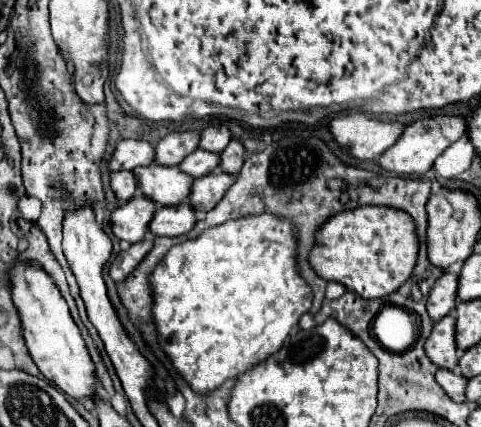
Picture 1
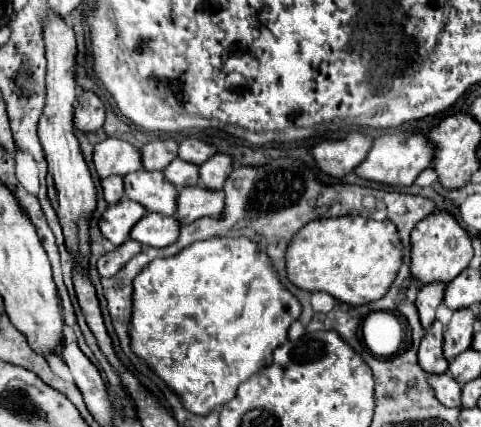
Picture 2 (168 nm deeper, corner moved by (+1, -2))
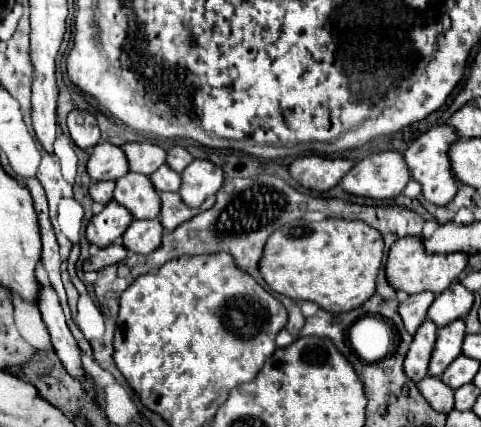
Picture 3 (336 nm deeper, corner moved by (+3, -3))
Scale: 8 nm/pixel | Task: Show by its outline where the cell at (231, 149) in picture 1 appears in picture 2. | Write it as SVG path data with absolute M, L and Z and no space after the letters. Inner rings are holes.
M215 154L199 168L201 184L205 184L205 188L209 190L221 190L231 170L233 170L233 158L229 158L229 154Z

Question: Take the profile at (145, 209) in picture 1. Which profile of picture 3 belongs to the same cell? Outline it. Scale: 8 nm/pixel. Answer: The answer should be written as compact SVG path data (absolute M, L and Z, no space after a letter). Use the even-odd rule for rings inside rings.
M111 201L109 205L103 207L101 213L91 217L87 231L85 231L87 241L97 247L107 247L109 243L121 239L121 235L125 233L131 221L133 217L129 215L129 211L117 205L117 201Z

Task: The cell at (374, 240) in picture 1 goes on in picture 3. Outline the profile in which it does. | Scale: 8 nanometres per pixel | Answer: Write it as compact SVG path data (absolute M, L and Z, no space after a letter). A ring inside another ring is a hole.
M297 219L285 223L265 243L259 259L259 273L279 295L293 301L313 301L333 315L361 307L375 291L375 277L381 267L383 239L377 229L357 219Z

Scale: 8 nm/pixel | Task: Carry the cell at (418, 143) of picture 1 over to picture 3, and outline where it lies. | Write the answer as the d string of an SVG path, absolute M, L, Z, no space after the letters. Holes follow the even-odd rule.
M383 151L355 163L341 179L341 189L349 195L389 201L405 189L409 179L411 175L403 155L395 151Z

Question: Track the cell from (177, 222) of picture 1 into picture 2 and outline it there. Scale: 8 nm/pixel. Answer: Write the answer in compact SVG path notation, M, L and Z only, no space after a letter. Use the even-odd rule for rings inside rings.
M147 212L139 220L139 224L133 226L131 238L145 246L163 248L163 246L173 244L179 238L179 230L181 230L181 226L179 226L179 222L175 222L175 216Z

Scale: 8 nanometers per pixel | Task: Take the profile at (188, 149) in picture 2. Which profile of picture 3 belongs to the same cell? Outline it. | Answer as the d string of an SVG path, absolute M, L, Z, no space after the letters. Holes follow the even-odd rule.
M175 145L173 149L169 149L167 151L167 165L173 169L173 171L177 171L177 173L181 173L189 163L193 161L193 157L191 157L191 153L187 151L187 149L183 149L183 147L179 147L179 145Z

